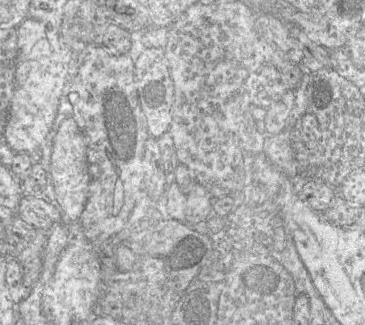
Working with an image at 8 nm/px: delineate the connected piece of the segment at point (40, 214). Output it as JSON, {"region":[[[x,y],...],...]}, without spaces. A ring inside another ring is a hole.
{"region":[[[30,194],[22,196],[17,216],[39,231],[50,231],[60,222],[59,212],[51,202]]]}

